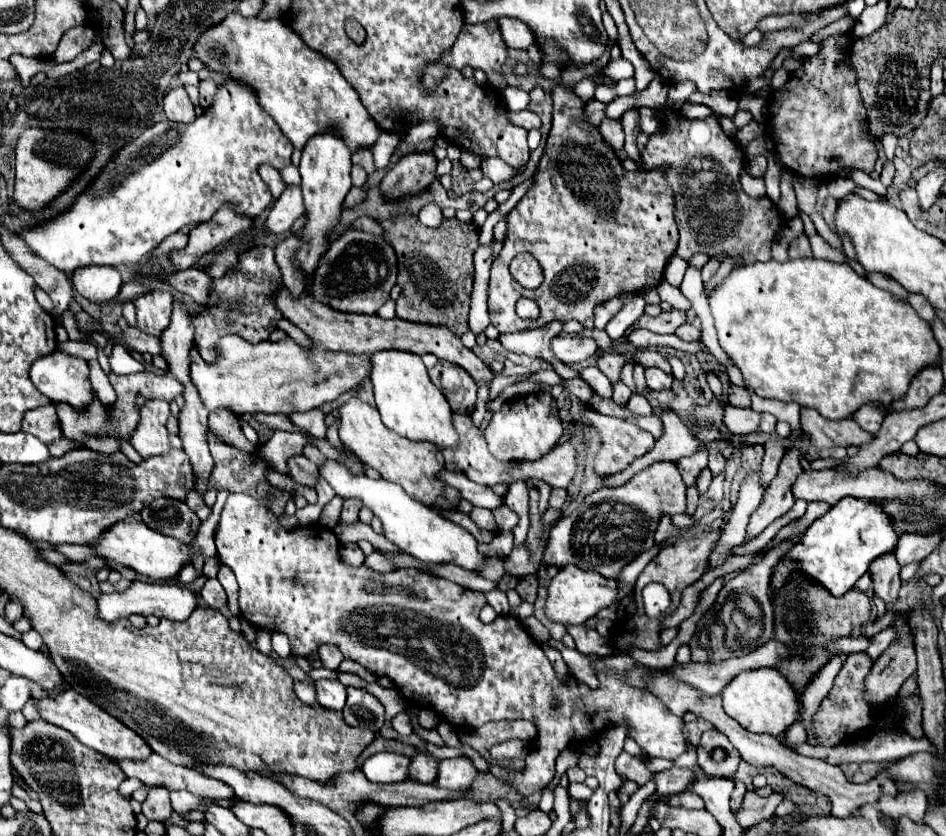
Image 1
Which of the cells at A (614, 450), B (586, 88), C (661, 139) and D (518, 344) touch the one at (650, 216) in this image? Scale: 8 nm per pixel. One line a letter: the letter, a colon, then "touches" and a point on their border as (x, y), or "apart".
A: apart
B: touches (578, 95)
C: touches (674, 200)
D: touches (533, 328)

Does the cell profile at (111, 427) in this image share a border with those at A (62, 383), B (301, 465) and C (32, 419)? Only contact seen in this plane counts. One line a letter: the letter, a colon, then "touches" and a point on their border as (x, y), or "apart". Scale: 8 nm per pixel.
A: touches (74, 406)
B: apart
C: touches (58, 419)

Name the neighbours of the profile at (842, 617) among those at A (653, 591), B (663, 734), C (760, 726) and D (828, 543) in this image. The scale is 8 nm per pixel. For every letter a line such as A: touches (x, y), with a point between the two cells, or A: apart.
A: apart
B: touches (784, 647)
C: touches (789, 684)
D: touches (814, 581)

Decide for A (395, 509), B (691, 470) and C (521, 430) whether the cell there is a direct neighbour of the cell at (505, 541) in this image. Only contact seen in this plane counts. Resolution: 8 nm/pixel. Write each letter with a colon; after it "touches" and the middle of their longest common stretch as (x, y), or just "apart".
A: touches (479, 552)
B: apart
C: apart

